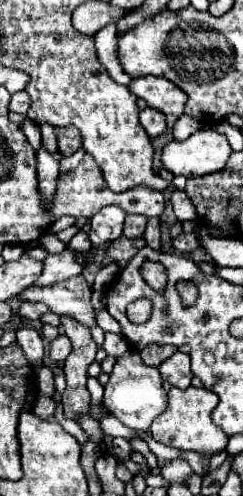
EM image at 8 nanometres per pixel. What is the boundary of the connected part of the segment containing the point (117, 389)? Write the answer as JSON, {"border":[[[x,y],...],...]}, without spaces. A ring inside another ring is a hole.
{"border":[[[149,345],[141,351],[141,357],[139,357],[139,351],[135,351],[135,349],[129,349],[121,357],[117,357],[113,371],[109,375],[109,383],[105,385],[105,397],[103,397],[103,403],[111,411],[111,415],[115,415],[123,425],[127,425],[135,431],[143,431],[143,433],[149,431],[151,421],[159,413],[163,413],[163,409],[167,407],[167,393],[163,389],[163,379],[155,365],[159,365],[161,361],[171,357],[171,353],[175,353],[175,351],[177,351],[175,345]]]}

